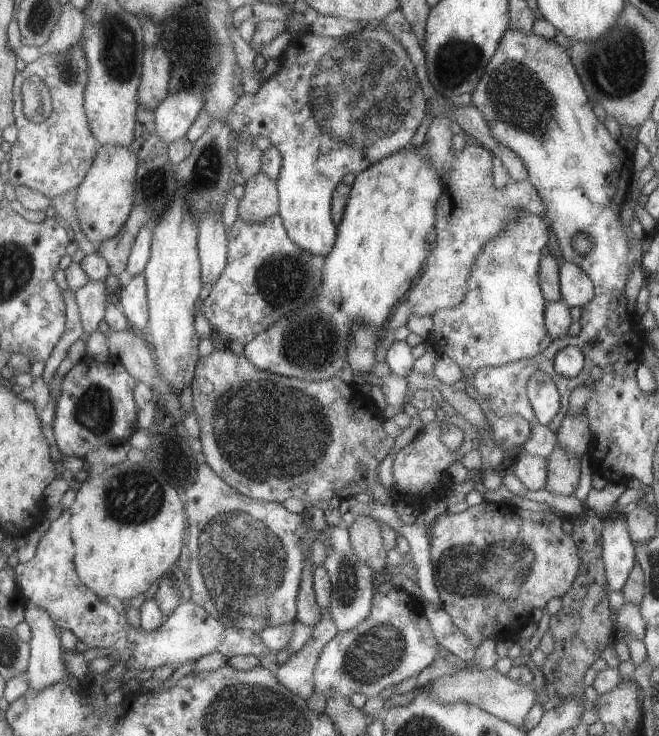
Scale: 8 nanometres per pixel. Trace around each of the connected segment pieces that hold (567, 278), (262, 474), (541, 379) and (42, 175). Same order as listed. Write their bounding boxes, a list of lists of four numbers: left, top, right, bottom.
[[559,261,596,307],[191,346,395,504],[527,370,561,425],[4,39,99,199]]

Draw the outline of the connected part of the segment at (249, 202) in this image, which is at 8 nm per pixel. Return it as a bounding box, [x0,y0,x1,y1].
[240,171,279,221]

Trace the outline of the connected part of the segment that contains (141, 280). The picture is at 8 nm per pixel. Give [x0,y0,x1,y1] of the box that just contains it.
[121,273,149,332]

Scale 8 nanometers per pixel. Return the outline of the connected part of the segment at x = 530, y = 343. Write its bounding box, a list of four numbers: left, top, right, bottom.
[434,211,553,457]

